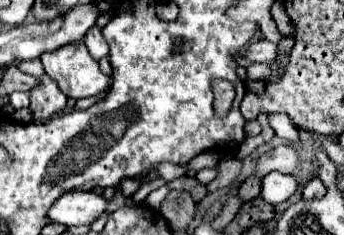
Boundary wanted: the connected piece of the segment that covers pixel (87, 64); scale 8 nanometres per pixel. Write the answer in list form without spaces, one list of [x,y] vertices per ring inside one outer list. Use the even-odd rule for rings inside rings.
[[[81,40],[41,54],[41,62],[45,72],[69,98],[79,100],[97,96],[111,86],[111,76],[101,72],[99,62],[89,54]]]

